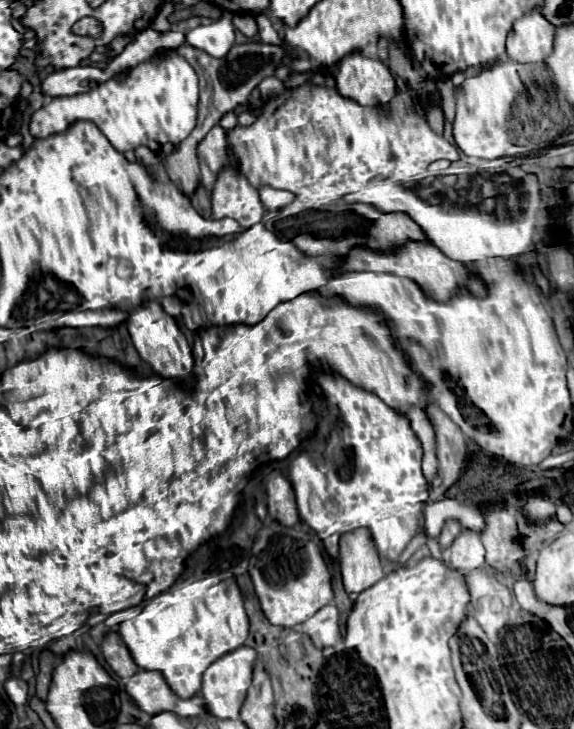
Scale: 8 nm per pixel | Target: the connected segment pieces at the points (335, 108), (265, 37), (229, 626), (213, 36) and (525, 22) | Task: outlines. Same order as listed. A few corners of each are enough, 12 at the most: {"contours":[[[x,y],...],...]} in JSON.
{"contours":[[[315,83],[225,131],[290,217],[389,169],[457,161],[413,101],[391,113]],[[257,13],[261,41],[273,41],[273,45],[286,46],[277,37],[271,19],[265,13]],[[197,565],[119,633],[183,699],[249,619],[233,573]],[[233,13],[185,33],[185,43],[225,57],[235,43]],[[541,13],[525,15],[507,35],[507,57],[545,61],[555,29]]]}

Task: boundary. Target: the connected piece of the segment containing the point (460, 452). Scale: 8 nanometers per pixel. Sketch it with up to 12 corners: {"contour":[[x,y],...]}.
{"contour":[[427,407],[437,431],[439,477],[453,485],[465,463],[463,431],[439,409]]}

